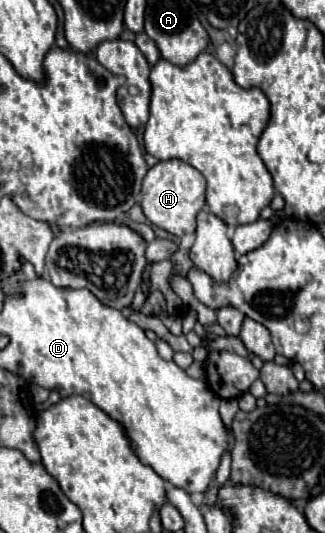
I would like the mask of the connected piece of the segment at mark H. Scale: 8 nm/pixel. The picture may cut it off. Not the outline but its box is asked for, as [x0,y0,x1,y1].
[140,159,206,237]

